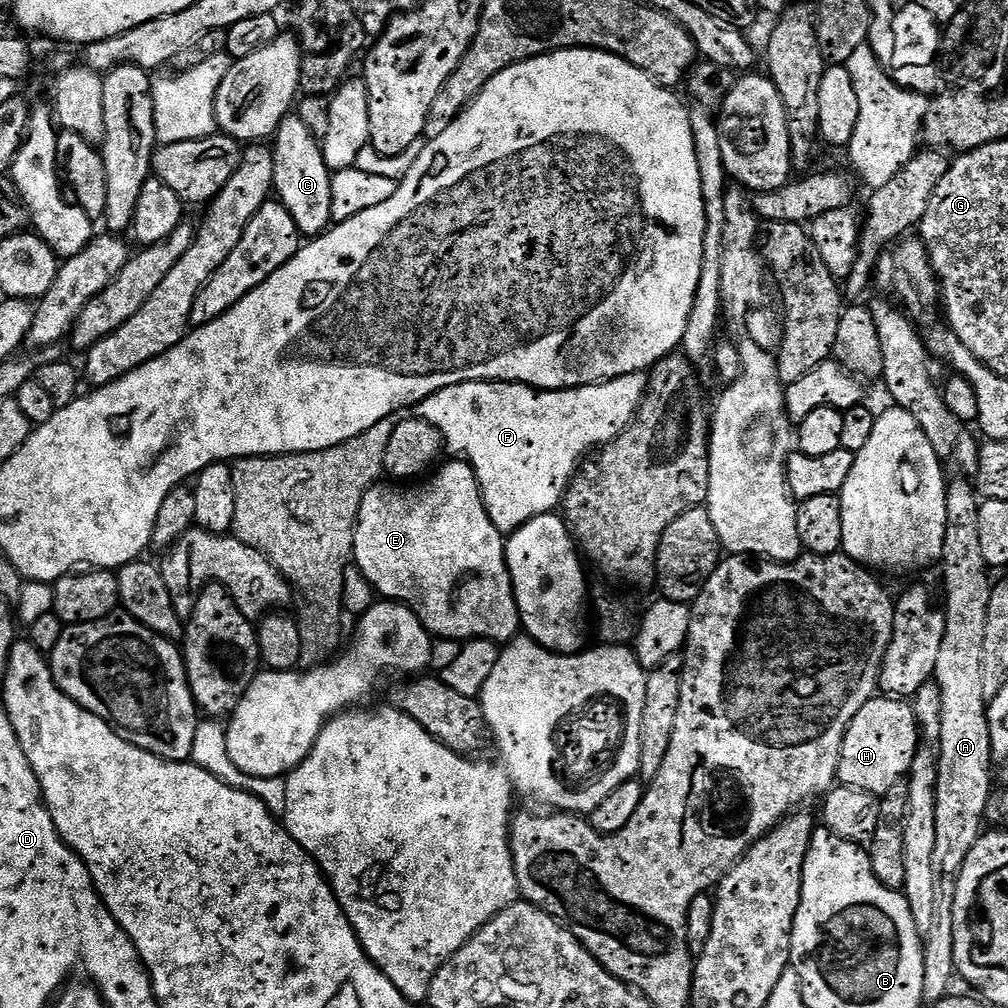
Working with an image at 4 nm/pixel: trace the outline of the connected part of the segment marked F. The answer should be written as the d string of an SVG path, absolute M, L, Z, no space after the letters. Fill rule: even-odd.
M635 372L619 376L616 380L606 380L603 384L588 384L584 388L561 388L559 392L550 392L538 388L529 388L527 384L505 384L503 382L489 382L487 380L471 380L465 384L446 386L438 390L434 395L428 396L420 404L415 405L414 412L417 417L433 424L444 435L444 443L447 451L459 454L471 464L480 483L480 492L484 495L484 505L490 514L496 528L505 534L511 534L539 516L555 513L561 507L568 484L578 471L578 465L585 459L584 455L593 448L599 449L621 434L628 428L640 411L640 405L644 403L644 397L650 387L650 380L645 373Z

